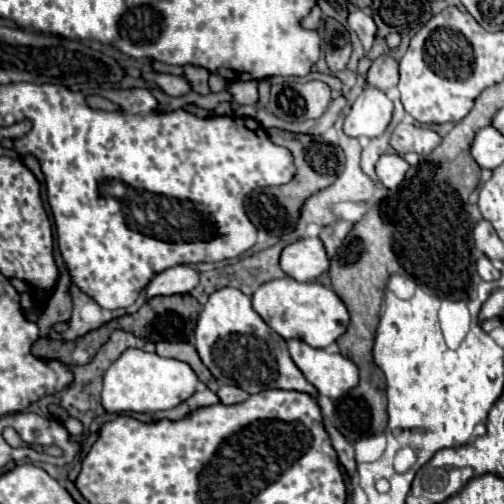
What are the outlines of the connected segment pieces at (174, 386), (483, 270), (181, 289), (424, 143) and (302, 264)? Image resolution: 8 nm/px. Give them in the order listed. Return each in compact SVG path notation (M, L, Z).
M126 349L104 373L102 405L108 413L134 411L134 413L154 413L160 409L172 409L186 397L190 397L198 387L198 377L192 367L178 359L160 357L142 349Z
M480 255L480 257L478 257L476 267L478 267L478 275L480 275L484 281L494 281L494 279L500 277L500 271L496 271L496 267L492 265L492 261L490 261L486 255Z
M174 265L158 273L150 285L146 287L148 297L156 295L176 295L176 293L190 293L198 285L198 271L188 265Z
M398 123L392 137L390 137L390 145L400 153L408 153L408 151L416 151L416 153L430 153L430 149L434 149L434 145L440 143L440 137L428 129L428 127L418 127L412 123Z
M318 237L298 239L284 247L280 255L282 271L296 281L314 281L320 273L328 271L328 257Z

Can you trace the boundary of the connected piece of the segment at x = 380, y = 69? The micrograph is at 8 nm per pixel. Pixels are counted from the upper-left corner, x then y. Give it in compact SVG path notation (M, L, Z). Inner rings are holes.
M382 55L376 61L372 61L366 73L366 87L388 91L396 83L398 83L398 63L390 55Z

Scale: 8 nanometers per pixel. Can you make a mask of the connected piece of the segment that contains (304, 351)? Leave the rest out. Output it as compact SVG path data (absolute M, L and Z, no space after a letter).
M288 339L286 343L288 343L288 351L292 355L292 361L304 373L304 377L318 389L320 395L324 395L328 399L338 399L340 395L344 395L352 387L356 387L356 383L358 383L358 369L356 369L356 365L350 359L342 357L336 342L324 349L312 349L302 339Z

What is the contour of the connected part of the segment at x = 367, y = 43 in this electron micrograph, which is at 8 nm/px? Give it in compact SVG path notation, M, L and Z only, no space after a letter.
M356 9L356 11L352 11L352 13L346 17L346 23L348 23L348 27L358 35L362 47L364 47L366 51L370 51L370 47L374 45L374 33L376 33L376 25L374 25L372 17L366 15L364 11Z

